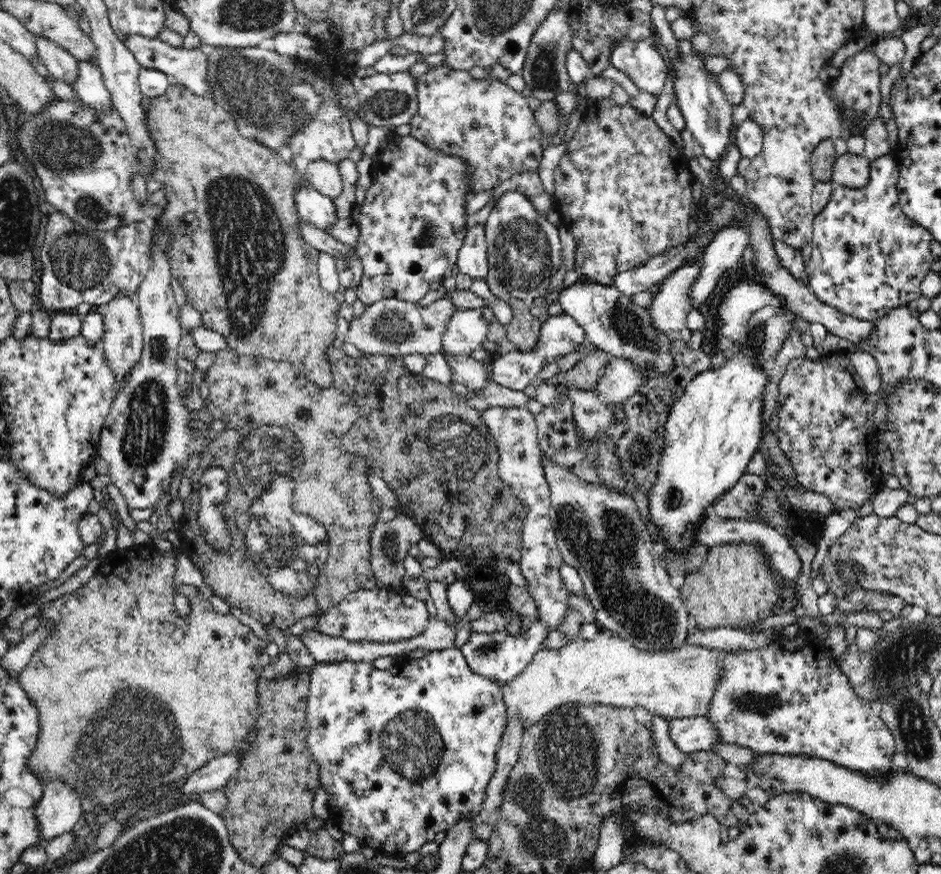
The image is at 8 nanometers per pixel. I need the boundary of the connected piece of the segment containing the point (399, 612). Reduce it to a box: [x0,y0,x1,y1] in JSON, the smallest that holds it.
[311,588,430,643]

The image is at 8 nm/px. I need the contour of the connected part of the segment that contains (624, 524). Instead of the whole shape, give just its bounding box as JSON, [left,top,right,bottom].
[542,456,688,652]

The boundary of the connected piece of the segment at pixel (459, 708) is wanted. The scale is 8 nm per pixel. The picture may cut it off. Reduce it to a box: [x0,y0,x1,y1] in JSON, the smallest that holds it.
[305,649,507,856]

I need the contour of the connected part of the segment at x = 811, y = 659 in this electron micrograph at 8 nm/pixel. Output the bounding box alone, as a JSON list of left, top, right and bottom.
[707,626,897,783]

